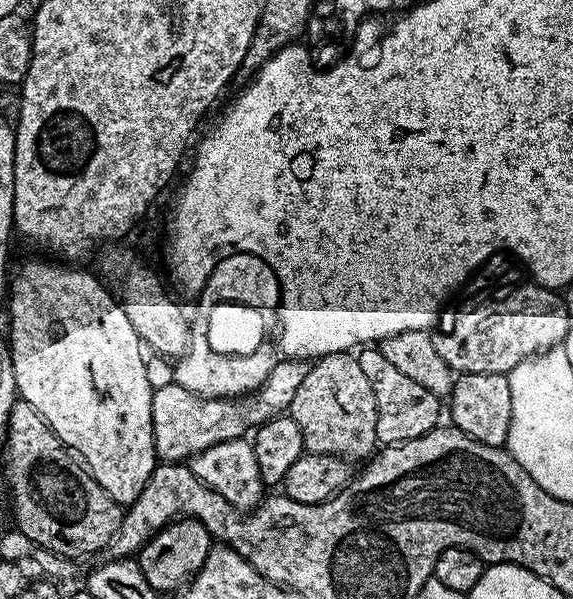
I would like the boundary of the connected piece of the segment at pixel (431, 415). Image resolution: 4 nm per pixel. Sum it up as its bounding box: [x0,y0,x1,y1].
[358,347,441,445]

